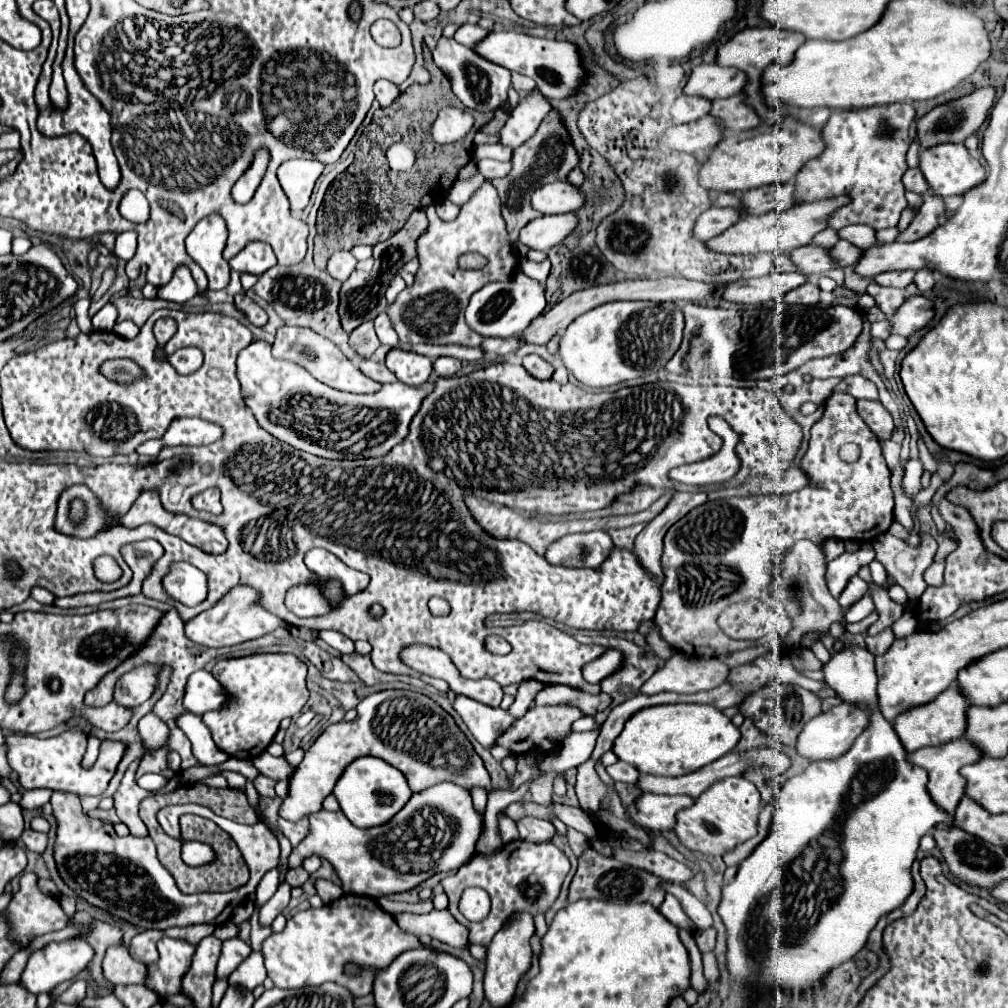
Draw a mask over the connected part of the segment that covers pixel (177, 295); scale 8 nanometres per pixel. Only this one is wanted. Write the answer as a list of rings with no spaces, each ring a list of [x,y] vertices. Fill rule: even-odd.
[[[186,265],[176,267],[176,271],[172,275],[172,281],[158,289],[160,299],[174,301],[174,303],[186,303],[196,295],[198,295],[198,287],[196,287],[196,283],[190,275],[190,269]]]

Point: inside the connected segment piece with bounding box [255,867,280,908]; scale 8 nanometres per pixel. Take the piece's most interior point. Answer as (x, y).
(268, 885)

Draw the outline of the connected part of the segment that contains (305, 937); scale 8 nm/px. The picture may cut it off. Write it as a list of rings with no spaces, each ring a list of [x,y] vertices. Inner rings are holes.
[[[342,895],[320,909],[296,913],[286,923],[284,931],[274,933],[264,941],[262,953],[268,977],[280,989],[300,989],[334,981],[348,987],[354,997],[362,997],[372,993],[376,973],[384,971],[400,953],[418,947],[422,947],[422,943],[414,935],[404,933],[396,925],[396,919],[386,913],[376,899]],[[348,963],[358,967],[354,975],[346,975]]]

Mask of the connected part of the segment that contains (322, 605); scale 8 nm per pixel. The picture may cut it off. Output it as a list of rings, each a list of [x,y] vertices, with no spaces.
[[[296,587],[296,589],[290,589],[288,597],[286,597],[286,607],[292,613],[300,613],[304,617],[324,615],[324,613],[328,613],[328,609],[332,609],[316,587]]]

